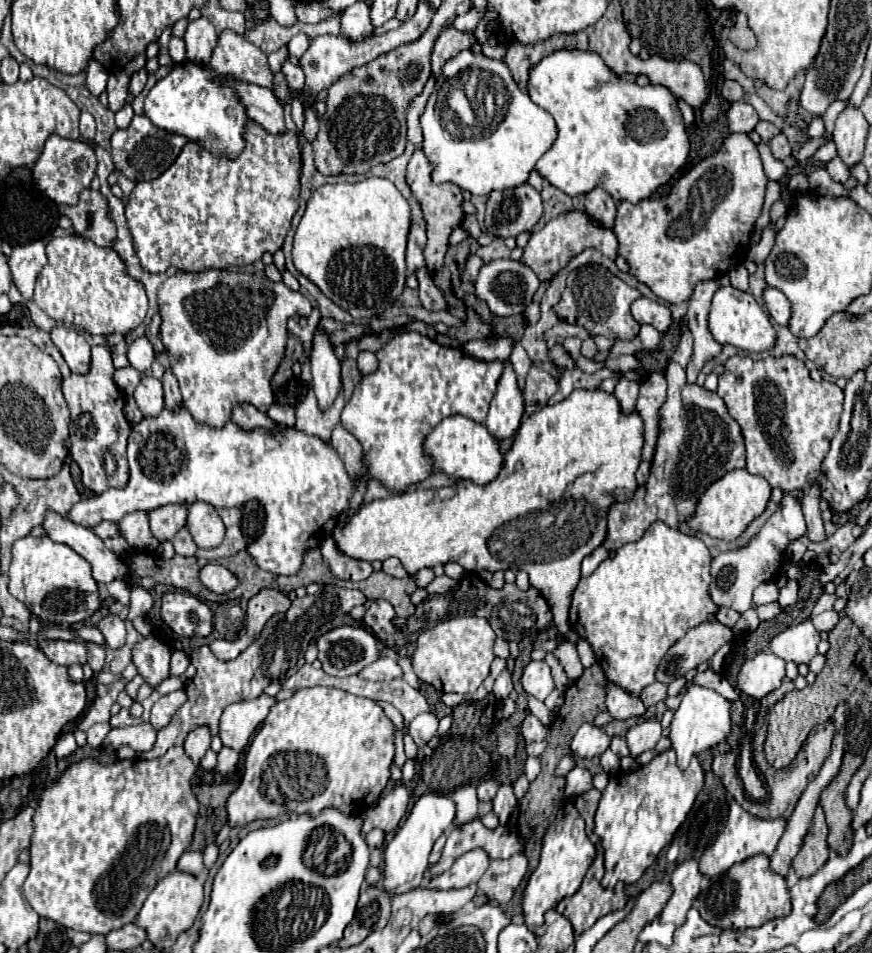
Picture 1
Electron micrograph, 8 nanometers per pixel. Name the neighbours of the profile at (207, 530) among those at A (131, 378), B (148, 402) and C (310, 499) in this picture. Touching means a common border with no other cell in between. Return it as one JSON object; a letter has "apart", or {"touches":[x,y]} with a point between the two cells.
{"A":"apart","B":"apart","C":{"touches":[203,501]}}

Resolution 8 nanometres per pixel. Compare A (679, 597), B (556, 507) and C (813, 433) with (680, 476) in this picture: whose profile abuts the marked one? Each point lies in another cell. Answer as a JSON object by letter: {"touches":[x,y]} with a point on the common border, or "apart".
{"A":{"touches":[644,533]},"B":{"touches":[612,507]},"C":{"touches":[737,423]}}

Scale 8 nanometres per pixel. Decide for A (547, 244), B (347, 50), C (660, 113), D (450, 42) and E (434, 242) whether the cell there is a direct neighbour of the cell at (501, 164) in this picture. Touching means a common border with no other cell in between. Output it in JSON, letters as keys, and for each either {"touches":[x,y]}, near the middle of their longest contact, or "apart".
{"A":"apart","B":"apart","C":{"touches":[553,119]},"D":{"touches":[450,59]},"E":{"touches":[430,172]}}

